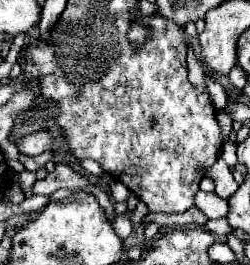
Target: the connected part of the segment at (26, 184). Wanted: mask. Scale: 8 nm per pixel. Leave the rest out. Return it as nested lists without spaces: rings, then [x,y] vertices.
[[[24,170],[19,177],[20,187],[25,195],[25,197],[33,196],[32,187],[37,180],[35,174],[29,170]]]

